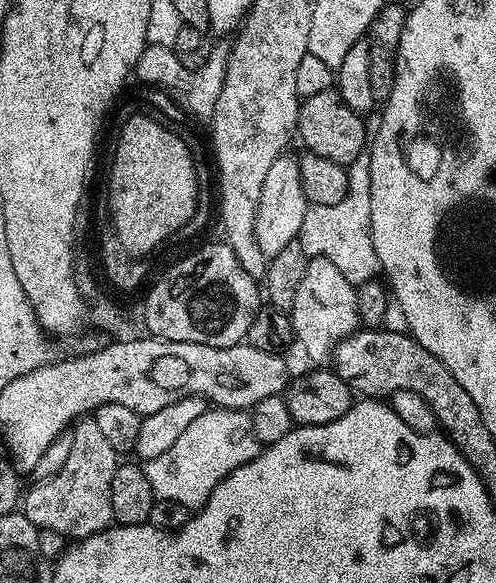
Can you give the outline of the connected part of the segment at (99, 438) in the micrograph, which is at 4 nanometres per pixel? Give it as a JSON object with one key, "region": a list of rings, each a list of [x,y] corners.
{"region":[[[92,417],[78,419],[71,428],[73,443],[71,453],[67,456],[67,462],[63,469],[55,473],[49,479],[34,482],[33,488],[26,490],[23,495],[23,513],[27,521],[31,521],[42,532],[50,531],[53,535],[62,535],[68,541],[86,539],[95,533],[107,530],[113,523],[111,513],[111,477],[115,477],[115,469],[119,466],[119,453],[111,449],[105,434],[100,431],[99,425],[95,425]]]}

